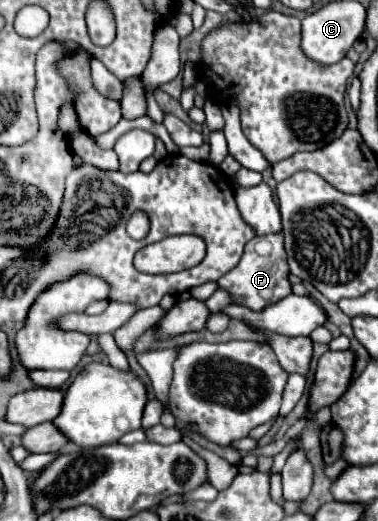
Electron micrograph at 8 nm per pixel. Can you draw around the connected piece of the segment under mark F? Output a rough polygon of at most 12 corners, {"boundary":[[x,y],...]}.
{"boundary":[[283,233],[253,237],[217,283],[263,309],[291,293]]}

